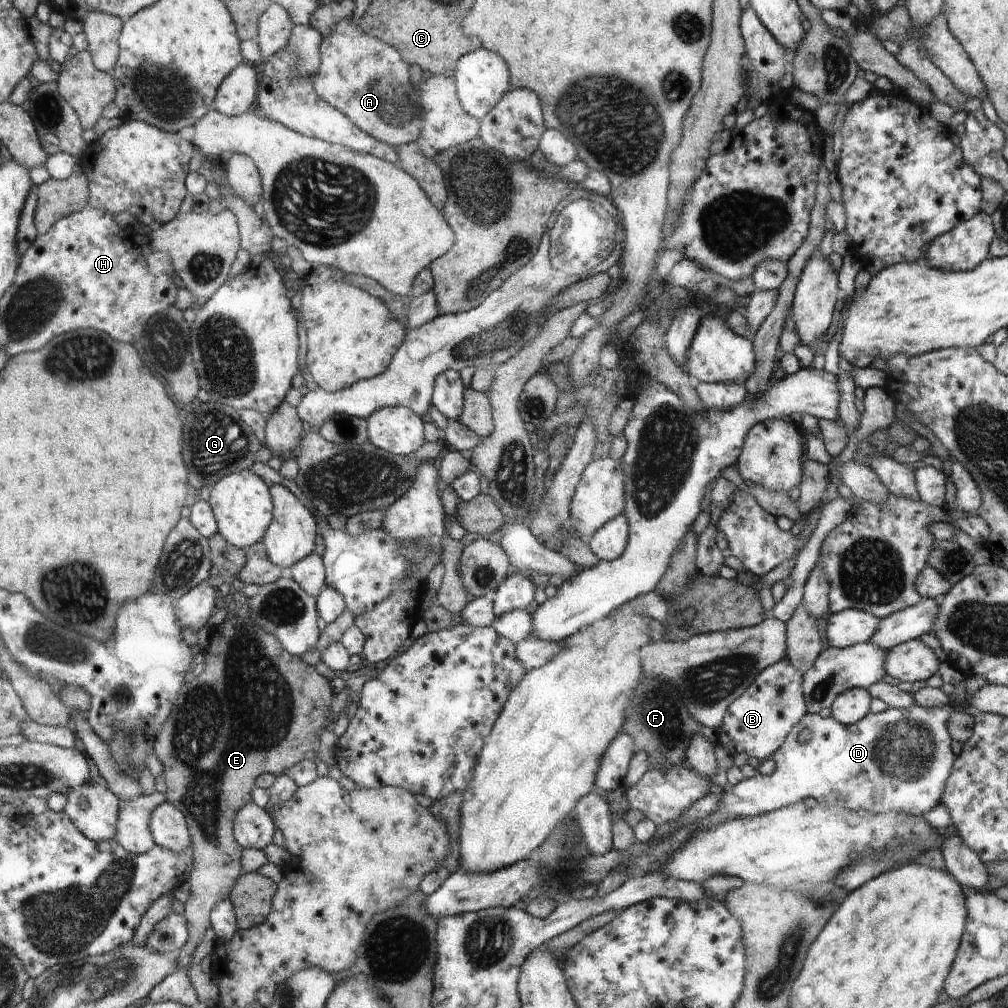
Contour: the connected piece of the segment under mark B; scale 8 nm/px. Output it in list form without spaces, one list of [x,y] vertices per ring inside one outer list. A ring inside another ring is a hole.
[[[787,657],[762,670],[744,694],[739,695],[727,709],[723,724],[716,730],[716,744],[723,746],[733,756],[744,752],[760,760],[770,759],[784,744],[790,729],[807,713],[802,681],[803,675],[792,666]]]

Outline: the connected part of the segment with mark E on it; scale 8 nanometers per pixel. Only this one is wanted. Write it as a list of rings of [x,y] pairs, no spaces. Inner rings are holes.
[[[244,593],[234,594],[225,622],[212,629],[204,674],[193,676],[180,692],[172,718],[163,724],[155,741],[155,752],[163,763],[168,801],[180,807],[191,826],[195,849],[195,865],[190,882],[192,898],[185,904],[185,916],[190,922],[191,936],[177,958],[179,970],[191,970],[193,954],[202,942],[208,928],[213,927],[214,909],[231,898],[239,878],[243,876],[244,847],[236,836],[236,816],[250,804],[250,790],[254,778],[272,772],[276,777],[292,768],[300,760],[322,760],[329,767],[336,766],[333,748],[324,748],[318,740],[320,730],[328,728],[330,704],[334,698],[332,686],[312,666],[304,664],[300,656],[292,655],[280,642],[261,630],[248,615],[248,599]]]

